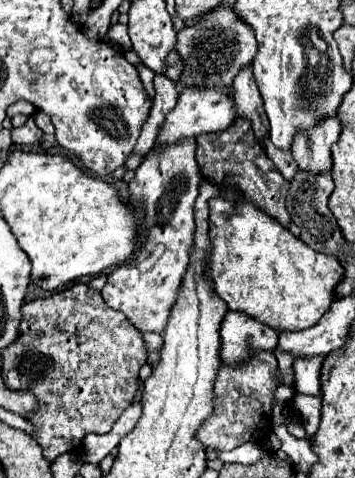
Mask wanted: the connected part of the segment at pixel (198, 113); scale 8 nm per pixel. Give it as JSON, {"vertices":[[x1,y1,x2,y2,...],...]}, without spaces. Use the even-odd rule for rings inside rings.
{"vertices":[[182,90,178,96,178,104,168,112,158,136,154,148,164,148,188,138,198,138,200,134,214,134,220,130,226,130,236,118,234,112,234,100,232,94,226,90]]}

